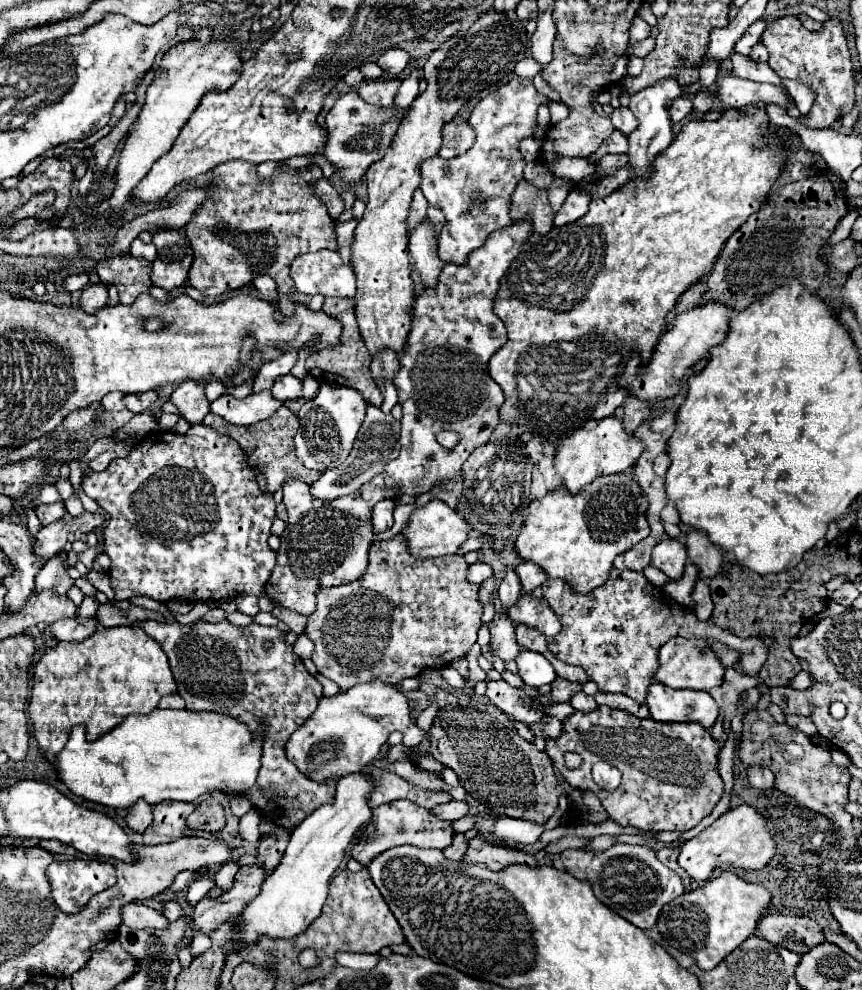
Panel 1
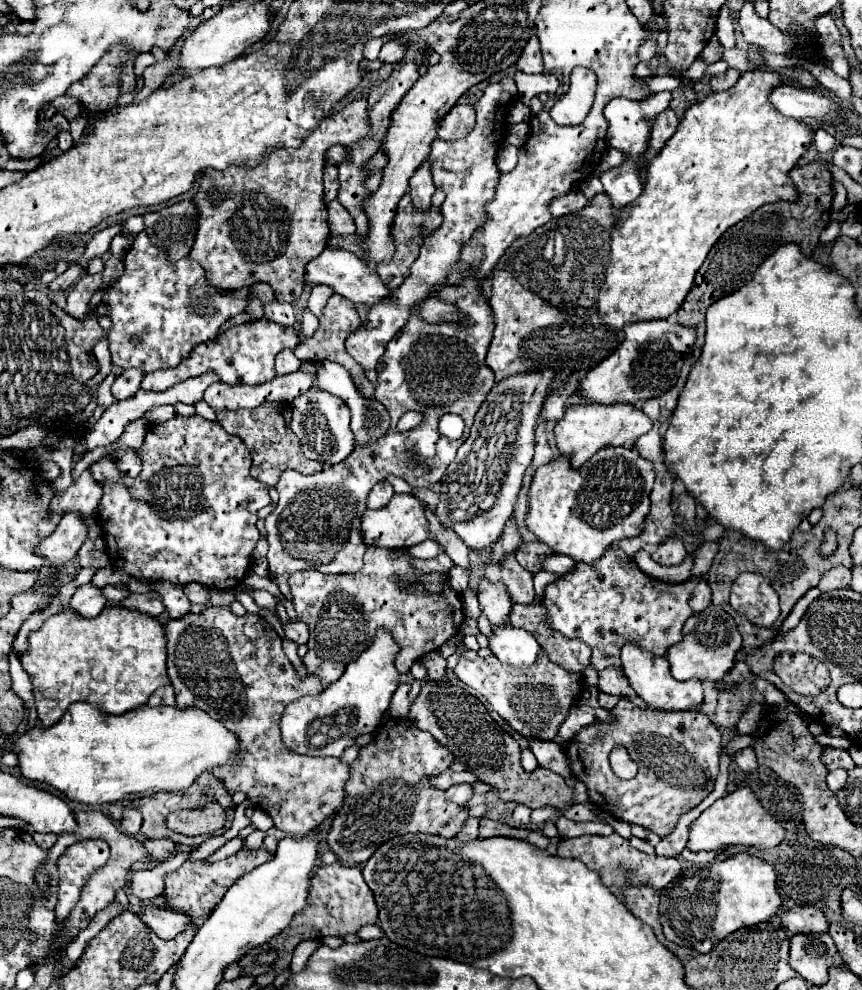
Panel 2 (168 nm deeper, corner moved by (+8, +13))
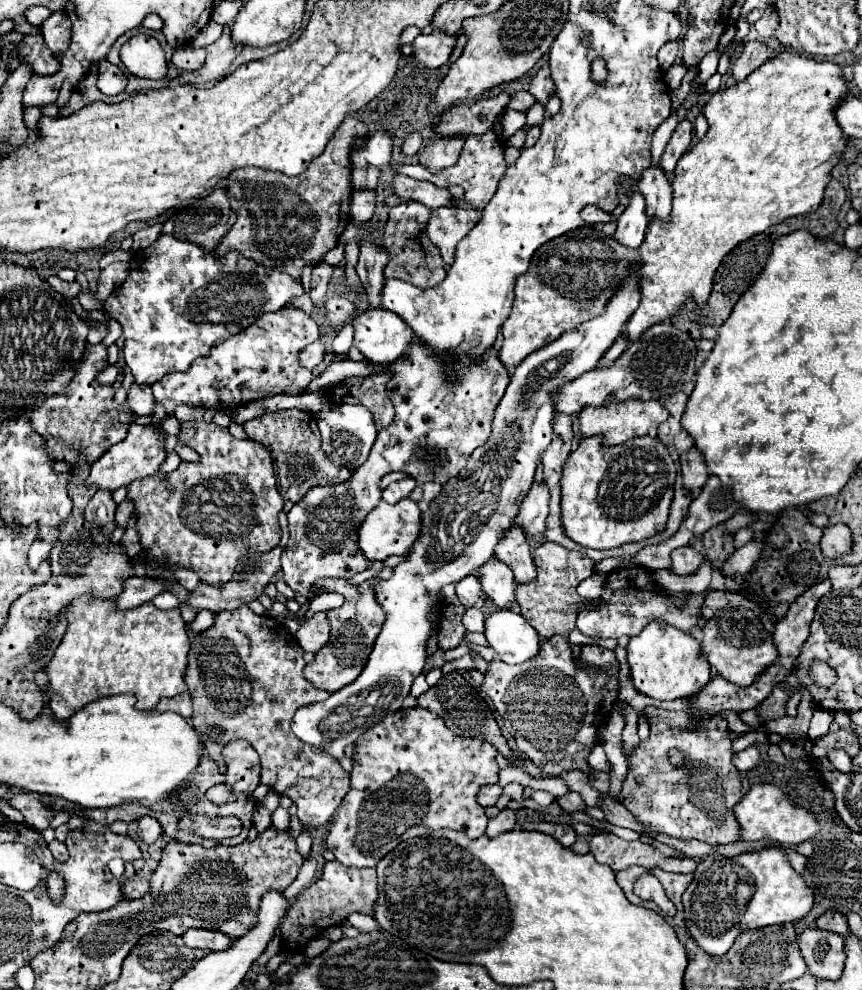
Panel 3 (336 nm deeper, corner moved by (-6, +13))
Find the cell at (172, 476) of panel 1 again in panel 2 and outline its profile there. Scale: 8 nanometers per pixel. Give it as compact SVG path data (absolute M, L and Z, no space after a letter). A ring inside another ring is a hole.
M176 414L168 422L152 424L136 454L142 460L142 472L136 478L122 474L110 456L90 466L92 476L104 488L98 522L112 564L128 576L146 582L166 580L178 586L198 582L210 590L232 590L240 586L248 576L252 552L260 538L256 528L258 510L270 504L268 486L250 476L252 458L246 444L228 434L218 422L204 420L202 416Z

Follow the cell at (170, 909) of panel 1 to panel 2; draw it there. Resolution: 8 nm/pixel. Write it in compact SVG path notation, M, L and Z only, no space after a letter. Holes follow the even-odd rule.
M176 852L172 858L156 864L150 870L140 870L132 876L132 894L140 900L154 900L164 894L164 876L176 871L188 857L187 852Z

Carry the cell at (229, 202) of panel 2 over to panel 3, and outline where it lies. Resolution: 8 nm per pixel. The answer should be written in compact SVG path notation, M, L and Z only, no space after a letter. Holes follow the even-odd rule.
M352 114L346 116L322 156L314 158L302 176L286 176L256 166L234 170L226 180L226 188L228 192L242 192L240 198L230 196L238 220L226 234L226 240L218 244L216 252L226 254L226 250L240 250L258 264L300 280L304 266L320 260L330 248L334 248L350 222L350 148L366 134L366 124Z

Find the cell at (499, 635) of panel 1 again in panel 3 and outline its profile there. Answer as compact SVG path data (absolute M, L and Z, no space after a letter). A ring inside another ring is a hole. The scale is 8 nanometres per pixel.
M492 558L482 568L478 568L478 578L480 578L484 594L498 608L508 608L514 602L516 580L512 570L504 562L500 562L498 558Z

